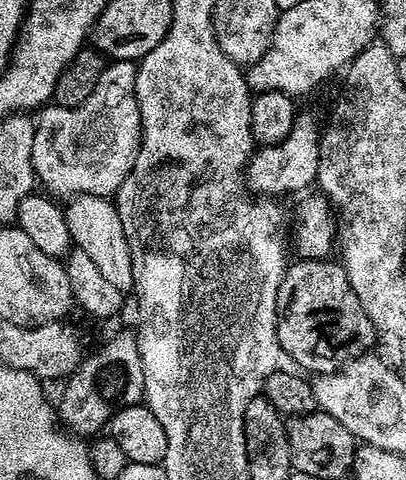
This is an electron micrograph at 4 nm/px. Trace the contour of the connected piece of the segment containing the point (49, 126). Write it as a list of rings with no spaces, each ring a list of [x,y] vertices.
[[[112,60],[104,64],[101,79],[97,79],[97,87],[85,103],[73,107],[51,103],[38,110],[33,167],[48,194],[88,193],[110,198],[125,183],[143,136],[143,120],[135,98],[136,68],[136,62]]]

